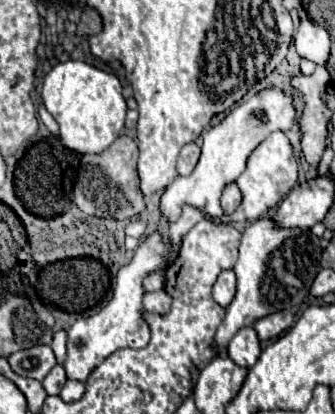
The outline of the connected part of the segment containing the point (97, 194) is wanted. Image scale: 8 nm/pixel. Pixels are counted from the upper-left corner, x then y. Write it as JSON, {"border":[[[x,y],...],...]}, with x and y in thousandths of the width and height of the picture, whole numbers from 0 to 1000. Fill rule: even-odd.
{"border":[[[361,324],[313,367],[254,372],[242,382],[236,420],[218,449],[218,488],[230,502],[266,522],[379,531],[433,507],[433,473],[415,454],[409,425],[409,348],[397,333]]]}

